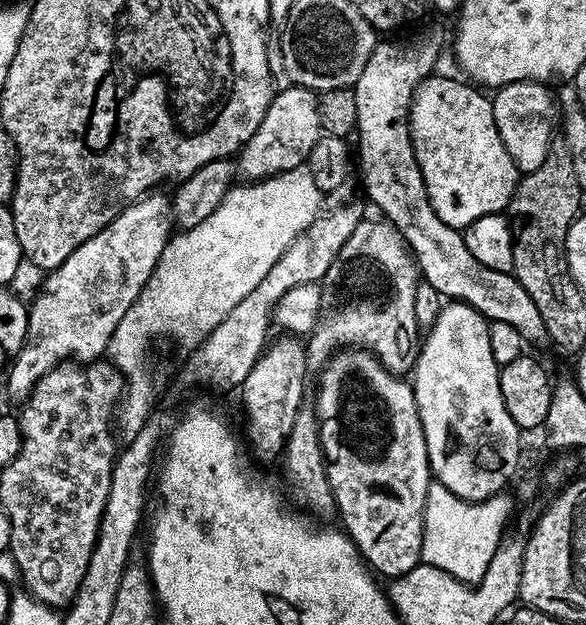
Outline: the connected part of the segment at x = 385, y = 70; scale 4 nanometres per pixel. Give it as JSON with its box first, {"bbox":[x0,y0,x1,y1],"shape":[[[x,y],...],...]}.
{"bbox":[353,34,550,346],"shape":[[[421,34],[418,38],[409,38],[406,42],[385,42],[385,40],[378,41],[377,47],[371,52],[371,60],[367,60],[367,68],[363,68],[363,76],[359,76],[357,85],[353,90],[355,96],[355,104],[359,108],[359,116],[357,117],[357,128],[355,131],[356,137],[361,137],[361,170],[365,176],[363,177],[363,189],[367,195],[368,201],[373,202],[382,210],[380,213],[384,215],[388,221],[392,222],[396,226],[402,236],[405,238],[405,242],[409,245],[410,250],[413,252],[414,259],[418,266],[420,275],[424,278],[424,281],[431,284],[431,288],[435,288],[442,296],[449,300],[456,300],[459,302],[466,302],[469,306],[478,310],[479,313],[489,319],[490,322],[502,322],[503,324],[511,324],[511,328],[515,328],[519,332],[522,343],[528,344],[529,342],[533,346],[546,346],[550,345],[549,333],[547,328],[543,324],[543,315],[539,313],[539,308],[535,308],[535,300],[531,300],[531,296],[527,296],[527,288],[523,288],[523,284],[519,284],[519,280],[512,273],[503,270],[492,270],[487,268],[483,264],[479,264],[479,260],[475,260],[475,256],[471,256],[471,248],[467,248],[465,243],[464,233],[456,226],[448,226],[443,224],[443,220],[439,220],[439,216],[435,212],[435,208],[431,204],[431,200],[427,196],[427,188],[425,187],[425,181],[423,180],[423,172],[419,168],[417,163],[417,157],[415,156],[415,148],[413,147],[413,138],[409,135],[409,109],[413,103],[413,92],[416,90],[418,84],[423,79],[430,77],[434,73],[433,65],[437,62],[437,53],[441,50],[441,42],[433,34]]]}

